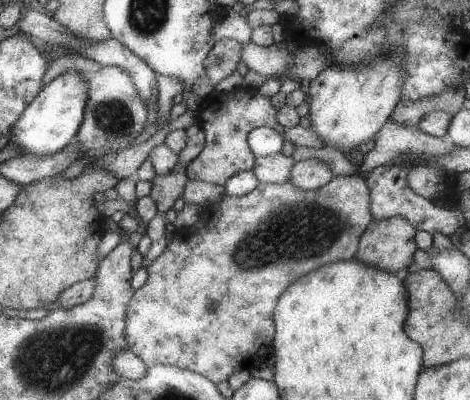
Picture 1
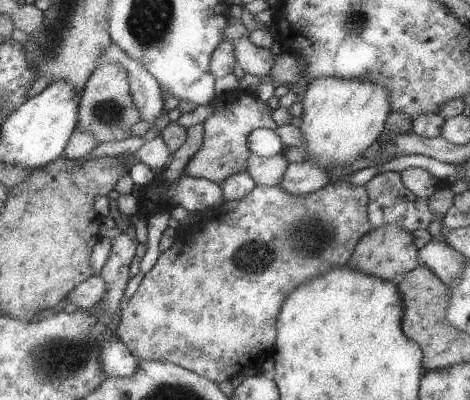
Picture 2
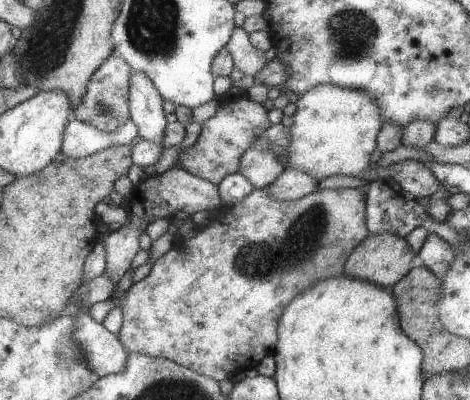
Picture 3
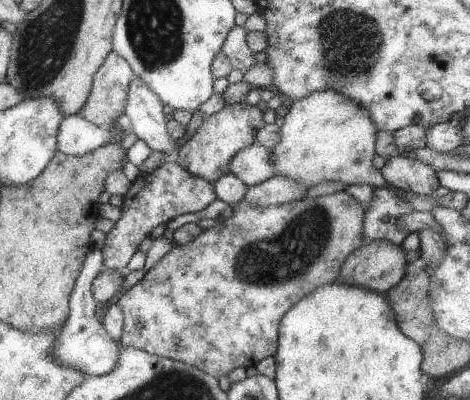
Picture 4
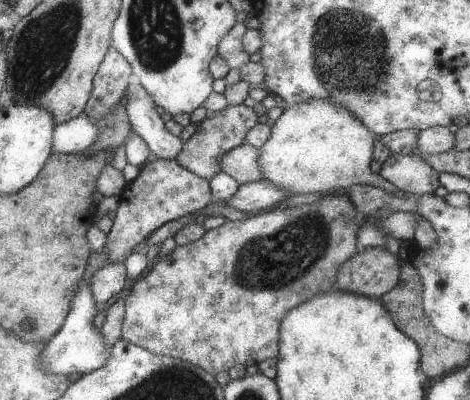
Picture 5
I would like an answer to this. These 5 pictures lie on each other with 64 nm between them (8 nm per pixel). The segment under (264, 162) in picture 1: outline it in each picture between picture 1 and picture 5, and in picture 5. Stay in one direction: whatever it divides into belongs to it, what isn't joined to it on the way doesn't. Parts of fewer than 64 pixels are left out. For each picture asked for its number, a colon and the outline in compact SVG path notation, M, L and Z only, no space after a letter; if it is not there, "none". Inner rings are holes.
2: M251 154L247 172L255 178L257 186L281 186L289 166L291 164L285 158L285 154L277 154L273 158L263 158L259 154Z
3: M251 146L243 154L239 166L239 174L243 174L257 190L269 188L269 184L273 184L285 170L287 168L283 158L277 158L273 152L261 150L257 146Z
4: M251 144L239 150L231 160L231 174L235 174L249 188L275 178L275 166L271 164L271 152L265 146Z
5: M255 146L233 148L221 158L223 174L229 174L231 178L235 178L239 186L259 182L263 180L263 168L261 168L259 156L261 156L261 150Z

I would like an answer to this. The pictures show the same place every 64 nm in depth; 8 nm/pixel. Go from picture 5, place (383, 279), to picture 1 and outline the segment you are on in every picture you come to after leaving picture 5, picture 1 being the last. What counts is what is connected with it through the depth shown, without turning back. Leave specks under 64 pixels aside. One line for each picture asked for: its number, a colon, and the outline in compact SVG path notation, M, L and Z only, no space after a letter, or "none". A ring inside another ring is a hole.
1: M391 216L387 220L373 222L369 226L369 230L363 234L363 238L361 238L361 250L359 250L359 254L355 258L361 260L363 264L377 266L377 268L387 270L391 274L405 274L409 264L411 264L411 260L413 260L413 254L417 250L415 242L413 242L415 232L417 230L403 216Z
2: M387 224L387 226L381 226L381 228L373 228L359 242L359 248L355 250L355 256L351 258L349 264L351 264L351 268L361 270L365 274L397 282L401 276L405 276L407 272L411 272L411 270L415 270L419 266L419 258L417 256L419 256L419 250L413 244L411 232L401 228L401 226Z
3: M385 232L385 234L371 234L349 256L347 268L345 268L345 276L357 278L357 280L367 280L367 282L379 284L383 288L393 288L395 284L399 284L399 280L403 280L403 276L407 276L407 272L411 272L411 268L415 264L417 264L415 254L407 246L405 238L397 238L395 234L389 234L389 232Z
4: M373 240L347 258L339 282L387 294L403 280L407 266L409 260L401 246L395 246L389 240Z

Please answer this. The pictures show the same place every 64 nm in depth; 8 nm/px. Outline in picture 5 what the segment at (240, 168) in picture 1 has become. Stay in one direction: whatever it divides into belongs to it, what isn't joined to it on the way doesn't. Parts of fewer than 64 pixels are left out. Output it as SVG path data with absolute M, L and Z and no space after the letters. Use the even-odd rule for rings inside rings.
M239 104L239 106L227 106L225 110L217 112L213 118L207 118L205 122L201 122L199 130L195 132L195 136L185 144L185 150L179 154L177 162L191 170L193 174L205 178L205 180L213 180L215 176L223 174L223 166L221 166L221 158L231 152L233 148L239 148L239 146L245 146L245 138L247 138L247 132L253 130L257 124L261 122L261 118L257 116L257 112L245 104Z

